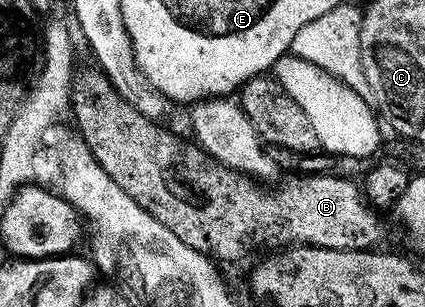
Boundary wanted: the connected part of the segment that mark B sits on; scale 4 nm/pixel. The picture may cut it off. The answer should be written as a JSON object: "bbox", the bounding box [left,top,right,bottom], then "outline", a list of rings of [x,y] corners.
{"bbox":[71,69,385,262],"outline":[[[100,69],[80,71],[79,77],[75,82],[75,89],[71,95],[71,112],[77,116],[77,126],[81,129],[84,145],[93,151],[93,157],[97,159],[97,163],[103,168],[103,172],[107,176],[111,176],[111,180],[115,180],[115,184],[127,196],[131,196],[131,200],[135,200],[143,207],[145,213],[151,215],[155,220],[159,220],[159,224],[163,224],[167,228],[171,228],[171,232],[175,232],[175,236],[179,236],[179,240],[183,240],[183,244],[187,244],[191,248],[195,248],[201,254],[208,254],[210,258],[221,262],[237,262],[240,258],[245,258],[253,250],[253,241],[258,238],[259,241],[265,242],[289,242],[288,244],[300,244],[303,246],[322,246],[323,248],[335,248],[336,250],[371,250],[378,245],[377,241],[385,234],[385,226],[381,223],[381,218],[376,209],[370,206],[365,200],[362,187],[358,185],[354,179],[343,178],[335,174],[314,174],[312,176],[302,177],[299,182],[285,182],[278,190],[264,190],[264,185],[258,184],[247,174],[239,174],[236,170],[227,168],[219,162],[212,160],[206,161],[206,166],[201,166],[201,158],[203,156],[200,149],[185,150],[185,146],[172,134],[169,130],[164,130],[161,124],[154,119],[147,117],[143,112],[139,112],[129,102],[125,102],[121,98],[117,89],[109,82],[109,77],[101,73]]]}

